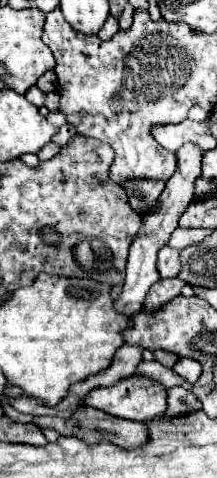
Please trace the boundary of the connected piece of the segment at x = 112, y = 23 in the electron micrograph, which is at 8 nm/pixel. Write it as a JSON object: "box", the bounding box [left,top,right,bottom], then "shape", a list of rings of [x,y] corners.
{"box":[97,16,119,40],"shape":[[[109,16],[107,22],[105,22],[105,26],[97,32],[97,36],[99,36],[101,40],[109,40],[117,30],[119,30],[119,20],[117,20],[115,16]]]}

